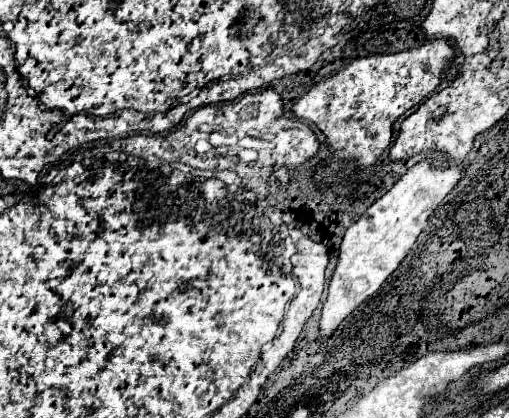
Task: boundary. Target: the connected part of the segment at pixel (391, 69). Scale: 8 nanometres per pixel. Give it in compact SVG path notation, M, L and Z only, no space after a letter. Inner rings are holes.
M446 40L424 42L418 48L396 54L372 54L354 60L338 74L314 84L294 106L296 118L312 122L326 134L326 144L338 160L356 160L358 166L370 166L390 146L392 124L428 98L438 88L446 62L452 58Z

